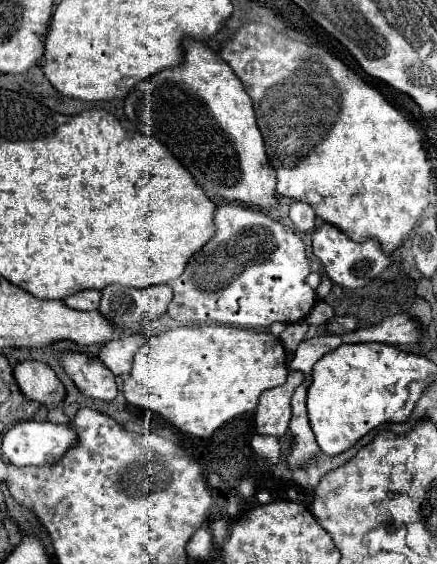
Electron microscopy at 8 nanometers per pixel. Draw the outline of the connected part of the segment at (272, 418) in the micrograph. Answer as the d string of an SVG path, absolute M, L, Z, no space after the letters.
M289 369L287 381L283 385L261 393L257 415L255 415L257 433L275 435L275 437L281 437L287 433L287 425L291 419L291 397L295 389L303 383L303 379L305 375L301 371Z

